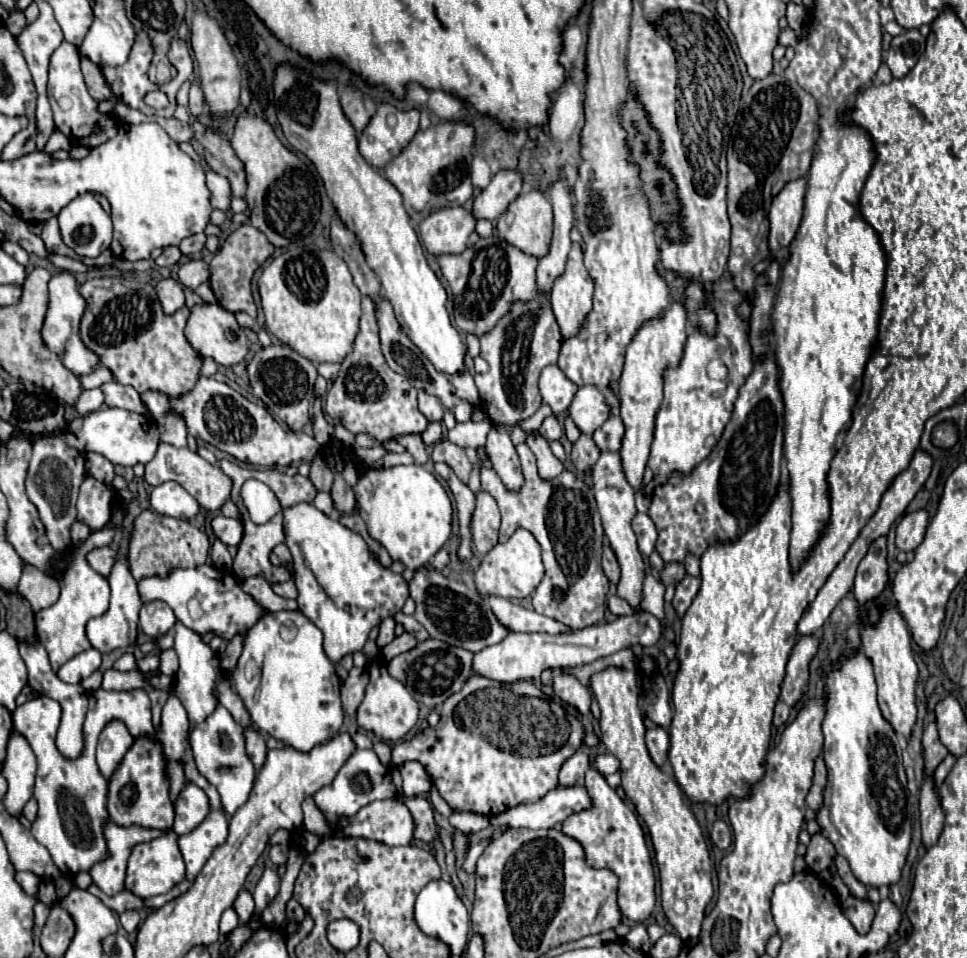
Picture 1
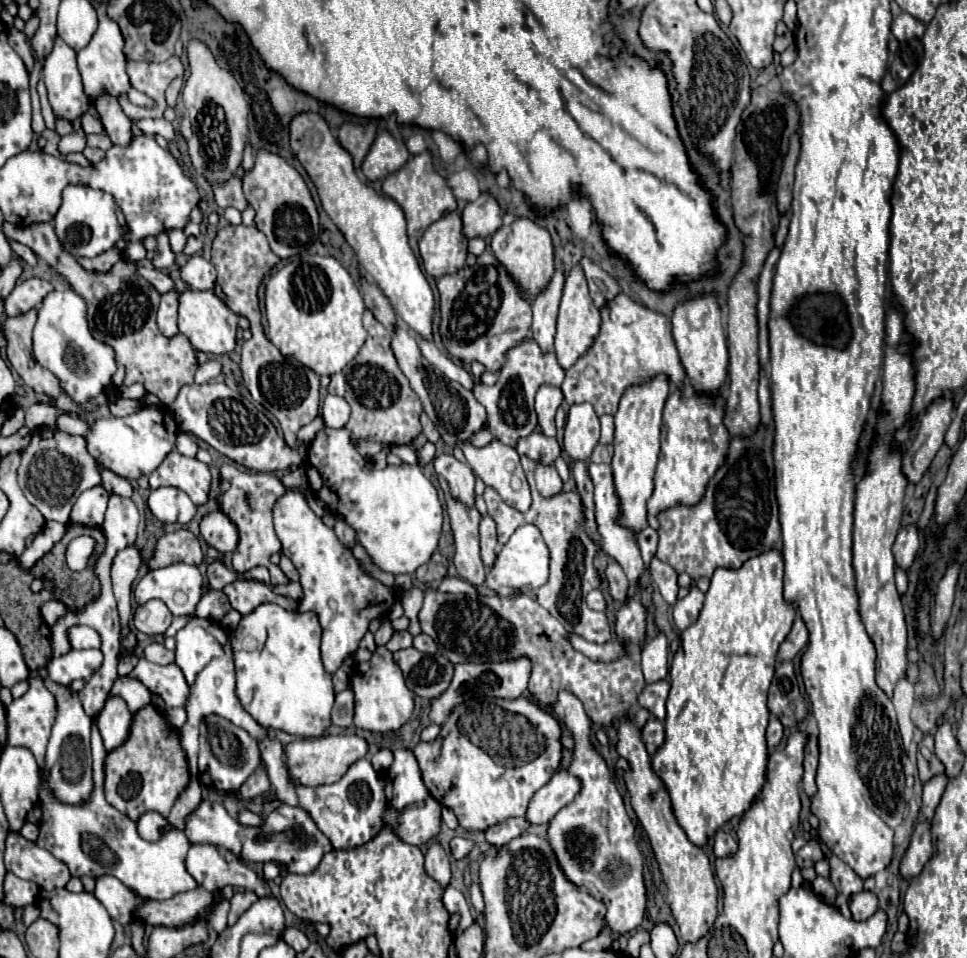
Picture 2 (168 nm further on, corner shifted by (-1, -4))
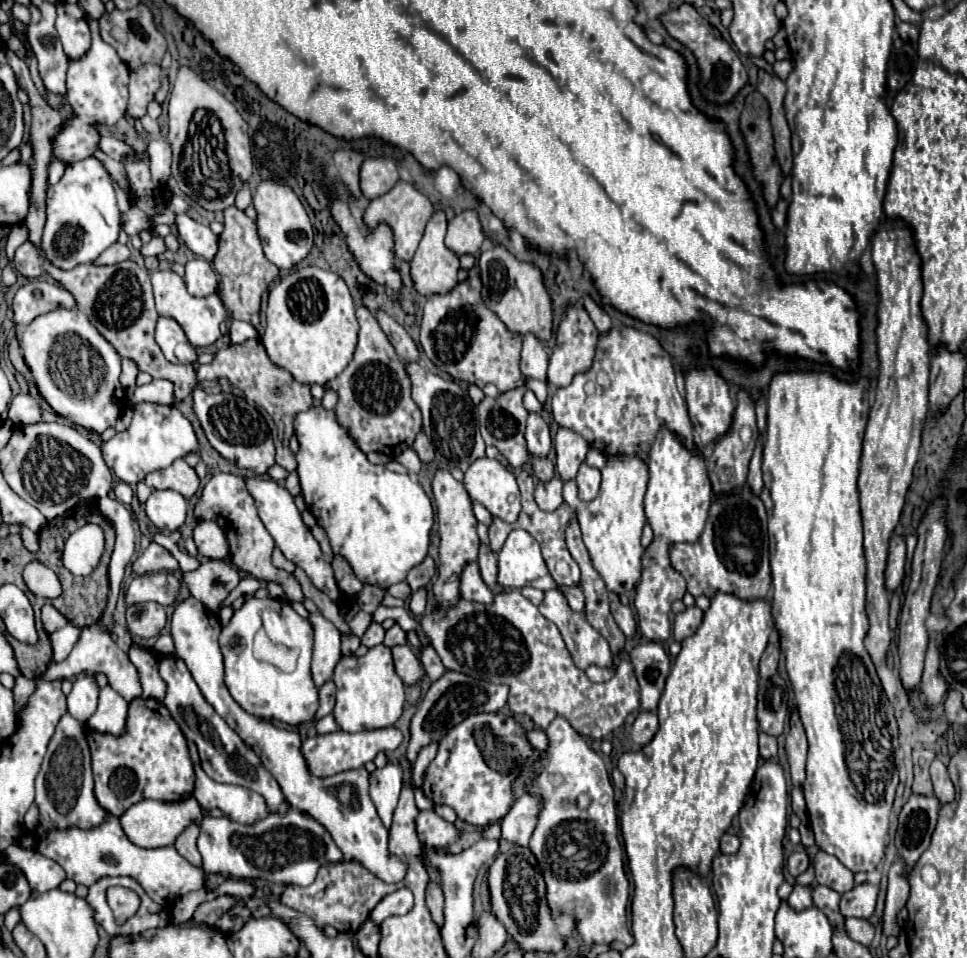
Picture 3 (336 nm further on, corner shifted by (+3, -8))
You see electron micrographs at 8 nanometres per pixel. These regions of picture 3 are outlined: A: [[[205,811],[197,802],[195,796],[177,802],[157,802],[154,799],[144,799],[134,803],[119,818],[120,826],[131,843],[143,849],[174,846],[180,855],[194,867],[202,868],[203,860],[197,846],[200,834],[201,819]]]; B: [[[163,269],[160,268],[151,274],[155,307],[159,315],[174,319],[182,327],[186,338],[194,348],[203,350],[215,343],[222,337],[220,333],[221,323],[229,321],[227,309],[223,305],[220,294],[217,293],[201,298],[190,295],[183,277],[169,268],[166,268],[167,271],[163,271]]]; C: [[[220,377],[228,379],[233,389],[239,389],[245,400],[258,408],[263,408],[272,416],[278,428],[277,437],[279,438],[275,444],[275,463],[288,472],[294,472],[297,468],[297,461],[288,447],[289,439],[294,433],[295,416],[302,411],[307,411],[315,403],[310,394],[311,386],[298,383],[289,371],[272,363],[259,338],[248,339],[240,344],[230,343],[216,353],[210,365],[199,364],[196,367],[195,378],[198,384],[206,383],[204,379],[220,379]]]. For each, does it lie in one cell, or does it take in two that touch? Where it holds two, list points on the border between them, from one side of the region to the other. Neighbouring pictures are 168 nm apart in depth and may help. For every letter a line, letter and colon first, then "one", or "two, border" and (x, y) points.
A: two, border (198, 826), (195, 824), (189, 825), (175, 839), (173, 845)
B: one
C: one

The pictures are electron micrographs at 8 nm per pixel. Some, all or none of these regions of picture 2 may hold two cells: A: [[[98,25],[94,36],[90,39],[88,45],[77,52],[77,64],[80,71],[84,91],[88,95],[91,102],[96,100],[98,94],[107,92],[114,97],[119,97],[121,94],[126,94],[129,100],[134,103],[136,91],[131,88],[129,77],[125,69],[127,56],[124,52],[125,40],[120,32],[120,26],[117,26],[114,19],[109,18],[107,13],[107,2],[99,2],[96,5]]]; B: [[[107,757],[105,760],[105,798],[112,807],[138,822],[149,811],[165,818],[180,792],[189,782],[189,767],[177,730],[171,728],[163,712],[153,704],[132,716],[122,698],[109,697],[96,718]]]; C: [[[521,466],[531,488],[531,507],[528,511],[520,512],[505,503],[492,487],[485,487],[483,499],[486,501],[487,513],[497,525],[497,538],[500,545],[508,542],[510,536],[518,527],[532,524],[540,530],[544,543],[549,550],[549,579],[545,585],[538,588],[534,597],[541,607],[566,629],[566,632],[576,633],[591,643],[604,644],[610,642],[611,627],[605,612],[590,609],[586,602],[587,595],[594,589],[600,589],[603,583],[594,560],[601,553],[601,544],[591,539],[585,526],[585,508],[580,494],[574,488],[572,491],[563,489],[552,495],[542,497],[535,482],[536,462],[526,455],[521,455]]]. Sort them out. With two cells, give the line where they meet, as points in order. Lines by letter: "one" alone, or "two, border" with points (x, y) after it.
A: one
B: two, border (133, 716), (127, 738), (120, 746), (107, 753)
C: one

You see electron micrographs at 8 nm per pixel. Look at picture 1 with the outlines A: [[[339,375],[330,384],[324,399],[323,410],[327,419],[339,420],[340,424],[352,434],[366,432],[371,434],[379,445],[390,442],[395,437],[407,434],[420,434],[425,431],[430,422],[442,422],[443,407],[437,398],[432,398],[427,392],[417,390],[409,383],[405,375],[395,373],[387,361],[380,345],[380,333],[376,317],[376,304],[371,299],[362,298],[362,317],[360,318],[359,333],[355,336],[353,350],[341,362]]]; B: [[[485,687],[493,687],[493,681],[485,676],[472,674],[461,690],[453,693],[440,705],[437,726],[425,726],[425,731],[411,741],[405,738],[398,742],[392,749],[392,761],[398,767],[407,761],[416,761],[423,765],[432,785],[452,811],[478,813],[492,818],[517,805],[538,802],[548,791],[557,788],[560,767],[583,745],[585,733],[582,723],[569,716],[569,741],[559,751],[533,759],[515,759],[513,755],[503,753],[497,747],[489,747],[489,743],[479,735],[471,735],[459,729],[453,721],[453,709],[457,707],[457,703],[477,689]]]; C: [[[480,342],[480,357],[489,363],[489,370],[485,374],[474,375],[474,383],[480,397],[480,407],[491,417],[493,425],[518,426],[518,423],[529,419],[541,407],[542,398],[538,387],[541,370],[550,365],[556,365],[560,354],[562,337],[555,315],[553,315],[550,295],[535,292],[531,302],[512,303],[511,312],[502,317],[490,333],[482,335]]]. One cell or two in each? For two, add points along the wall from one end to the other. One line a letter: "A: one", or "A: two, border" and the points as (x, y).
A: two, border (418, 390), (417, 408), (430, 421)
B: one
C: one

